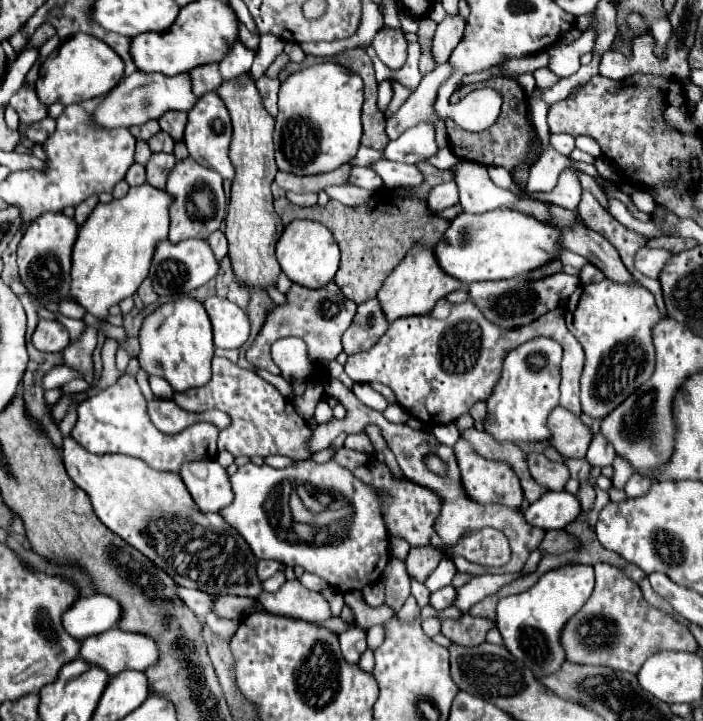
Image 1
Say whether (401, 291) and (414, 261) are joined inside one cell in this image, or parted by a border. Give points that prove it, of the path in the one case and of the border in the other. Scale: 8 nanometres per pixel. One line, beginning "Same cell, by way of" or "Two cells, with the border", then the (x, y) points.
Same cell, by way of (411, 275)

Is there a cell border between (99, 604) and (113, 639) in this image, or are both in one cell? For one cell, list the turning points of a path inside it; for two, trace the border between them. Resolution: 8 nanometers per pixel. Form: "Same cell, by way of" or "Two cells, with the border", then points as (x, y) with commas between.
Two cells, with the border (80, 641), (84, 640), (85, 638), (90, 638), (92, 635), (102, 634), (103, 632), (107, 632), (107, 630), (112, 630), (113, 628), (118, 627)

